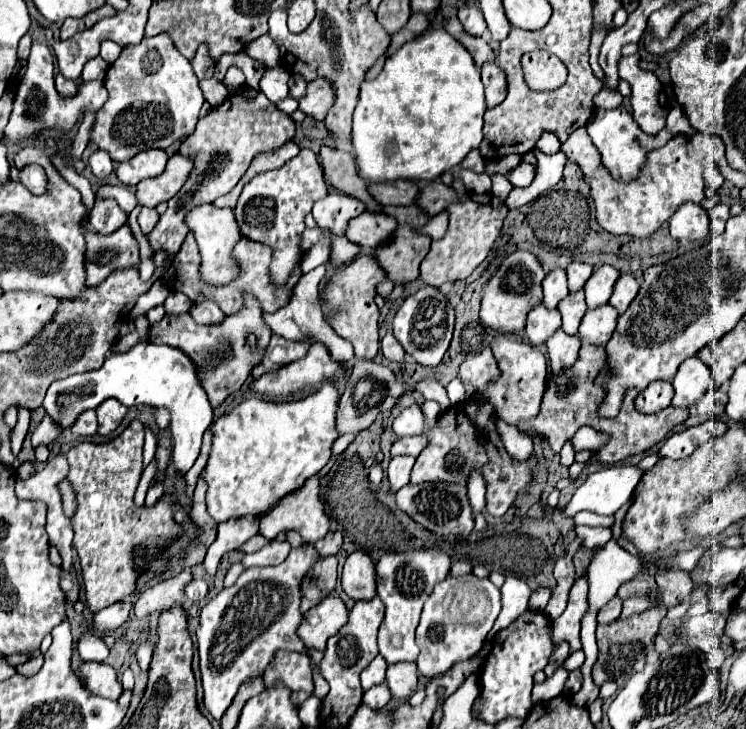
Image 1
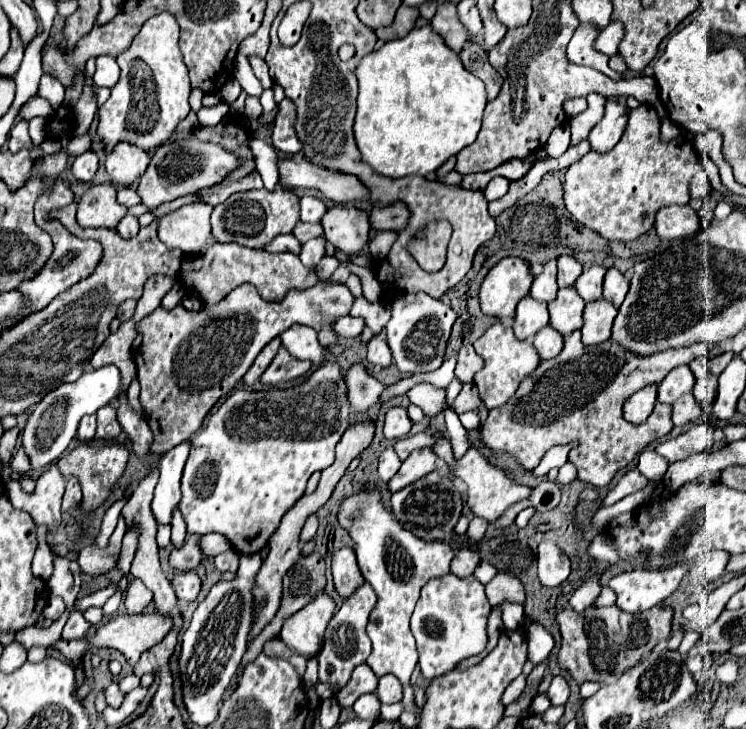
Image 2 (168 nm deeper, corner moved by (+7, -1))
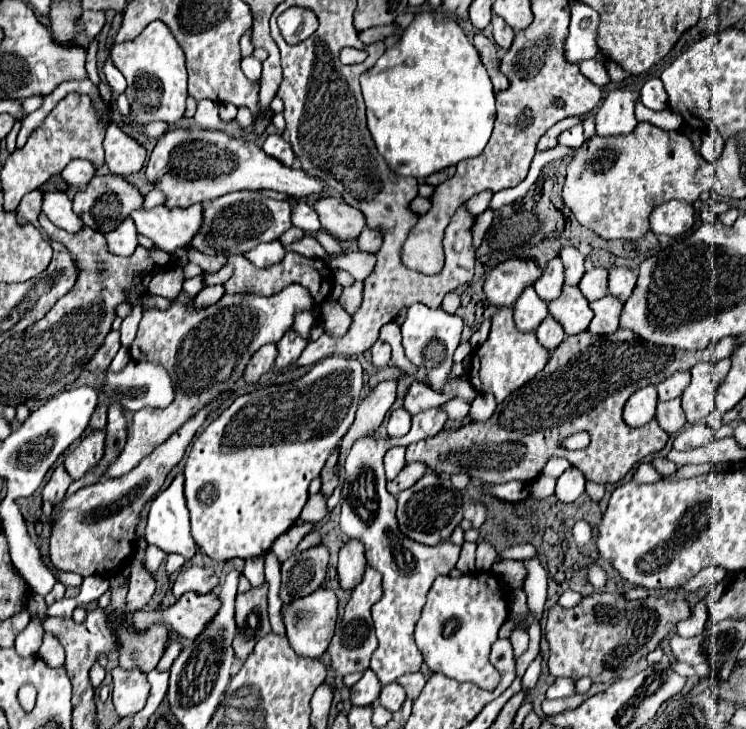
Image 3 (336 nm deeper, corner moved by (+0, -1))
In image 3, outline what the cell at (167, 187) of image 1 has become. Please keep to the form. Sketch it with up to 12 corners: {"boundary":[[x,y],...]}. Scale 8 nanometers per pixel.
{"boundary":[[200,127],[166,131],[146,177],[166,207],[242,189],[298,199],[324,181],[254,141]]}

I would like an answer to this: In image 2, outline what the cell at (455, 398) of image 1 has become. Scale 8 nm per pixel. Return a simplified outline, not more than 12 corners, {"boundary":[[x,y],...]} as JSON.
{"boundary":[[449,441],[433,451],[469,487],[469,509],[493,523],[531,487],[515,485],[471,447],[455,463]]}

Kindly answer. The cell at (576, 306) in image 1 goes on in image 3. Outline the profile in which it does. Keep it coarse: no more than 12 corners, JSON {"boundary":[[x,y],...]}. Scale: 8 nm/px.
{"boundary":[[564,285],[548,313],[566,335],[586,331],[592,309],[578,287]]}

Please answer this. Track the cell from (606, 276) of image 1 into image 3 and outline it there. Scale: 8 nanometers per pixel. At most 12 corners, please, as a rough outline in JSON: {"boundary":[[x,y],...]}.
{"boundary":[[604,267],[586,271],[578,287],[588,301],[608,293]]}

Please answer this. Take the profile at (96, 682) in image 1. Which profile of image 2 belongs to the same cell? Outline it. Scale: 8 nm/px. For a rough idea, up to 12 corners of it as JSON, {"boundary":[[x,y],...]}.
{"boundary":[[117,683],[105,689],[105,699],[111,707],[119,707],[123,693]]}

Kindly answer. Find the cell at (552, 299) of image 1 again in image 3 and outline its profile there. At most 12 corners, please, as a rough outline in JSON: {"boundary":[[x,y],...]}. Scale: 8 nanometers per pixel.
{"boundary":[[548,261],[534,283],[540,299],[550,303],[564,285],[562,261]]}

